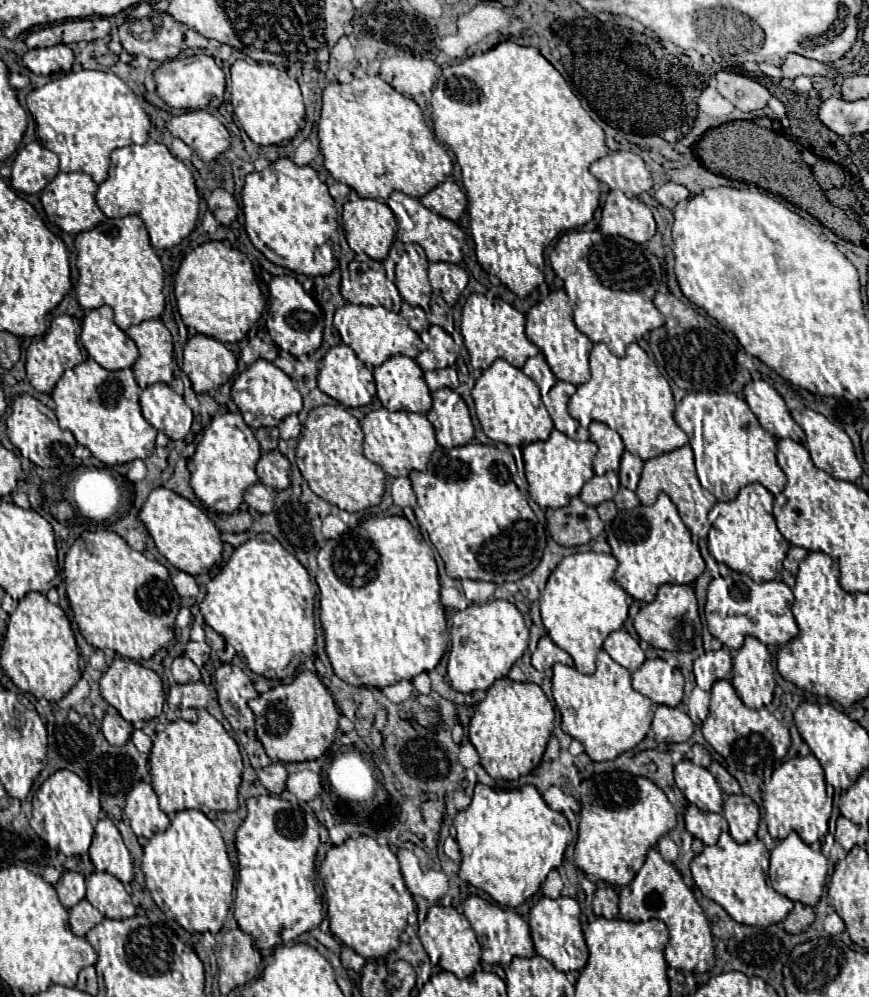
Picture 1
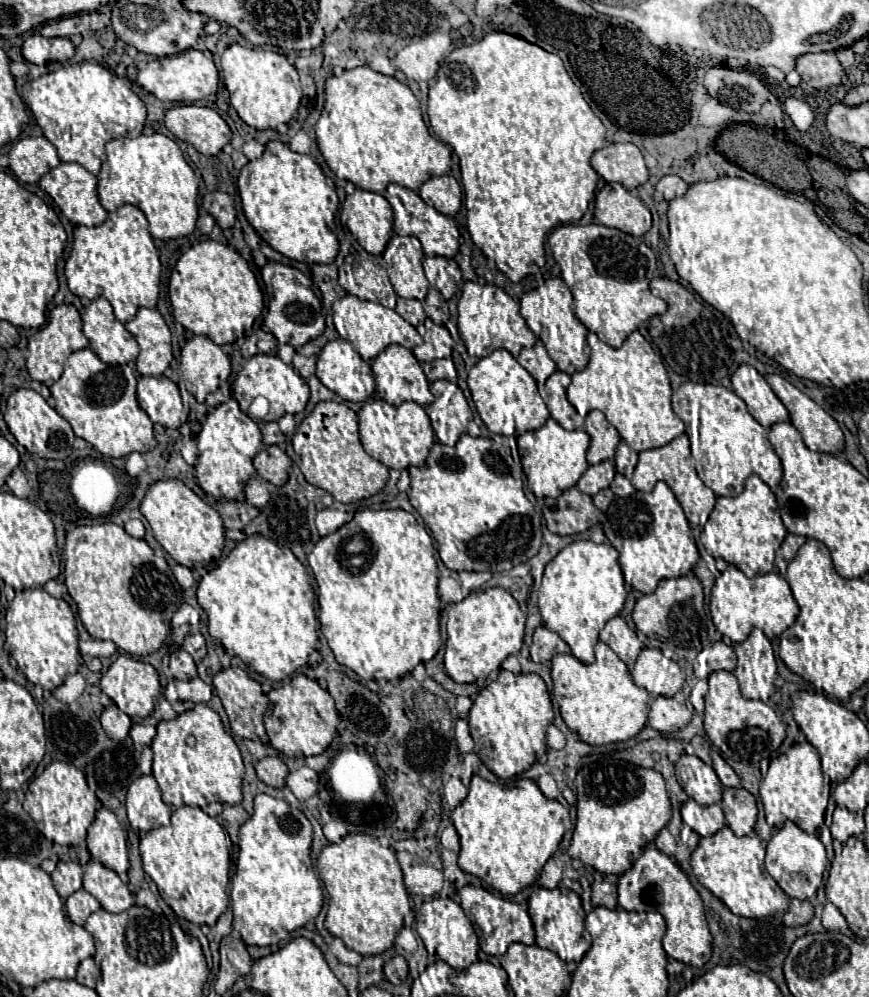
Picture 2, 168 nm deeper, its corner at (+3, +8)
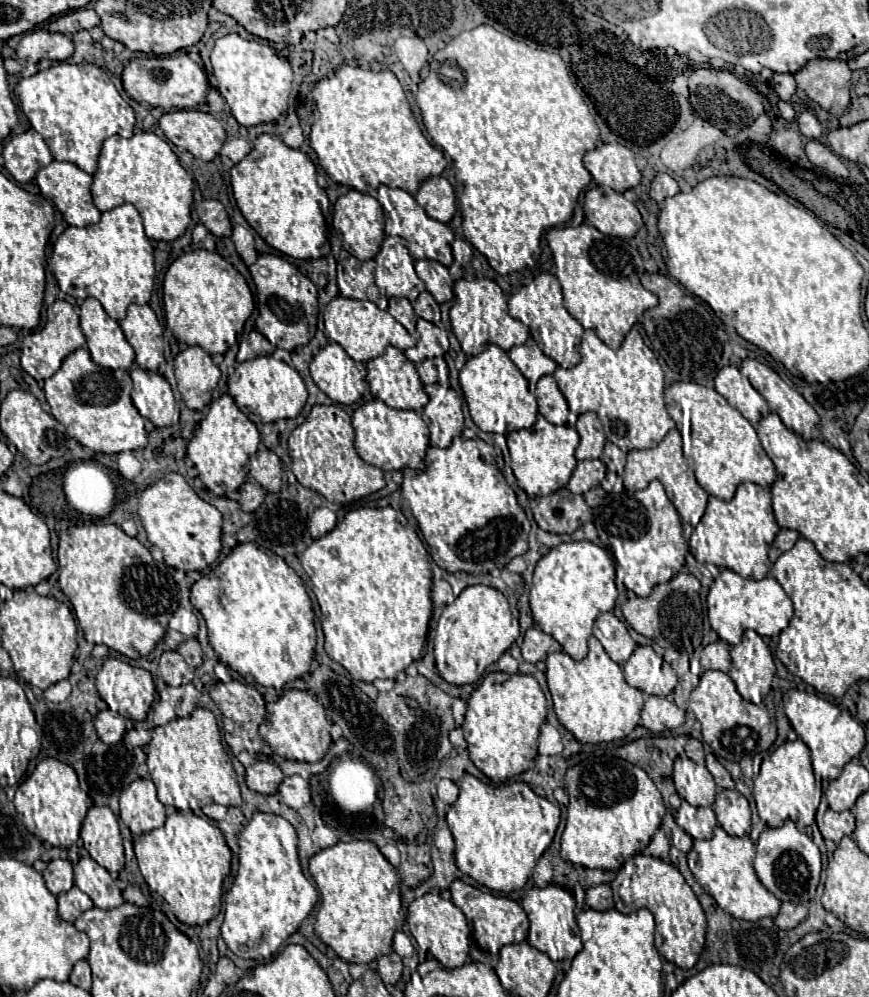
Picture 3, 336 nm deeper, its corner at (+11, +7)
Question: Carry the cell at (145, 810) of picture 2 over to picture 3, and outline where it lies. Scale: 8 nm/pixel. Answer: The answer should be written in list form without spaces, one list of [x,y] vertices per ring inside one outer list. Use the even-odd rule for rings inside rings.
[[[137,779],[123,789],[119,808],[120,819],[135,835],[153,831],[165,823],[165,807],[157,799],[155,785],[149,779]]]

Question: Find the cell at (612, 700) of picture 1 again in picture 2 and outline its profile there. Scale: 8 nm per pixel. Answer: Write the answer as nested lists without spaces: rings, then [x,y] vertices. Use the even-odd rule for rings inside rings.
[[[605,644],[595,646],[595,662],[581,664],[571,654],[557,654],[551,660],[553,696],[559,702],[563,722],[591,746],[623,742],[641,732],[647,722],[651,694],[633,684],[625,662]]]

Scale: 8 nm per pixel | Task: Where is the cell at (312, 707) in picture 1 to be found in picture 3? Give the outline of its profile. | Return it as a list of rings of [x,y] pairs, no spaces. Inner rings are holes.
[[[293,689],[293,691],[287,691],[277,703],[267,705],[267,723],[259,727],[259,733],[269,743],[275,755],[291,761],[317,763],[325,757],[331,745],[329,727],[331,725],[325,717],[323,705],[311,693]]]

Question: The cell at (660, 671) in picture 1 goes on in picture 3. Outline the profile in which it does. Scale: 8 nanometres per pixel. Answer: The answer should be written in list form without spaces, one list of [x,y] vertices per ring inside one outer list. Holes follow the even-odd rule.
[[[639,645],[629,661],[623,665],[625,681],[647,695],[669,695],[675,689],[677,675],[671,665],[663,661],[661,655],[653,651],[649,645]]]

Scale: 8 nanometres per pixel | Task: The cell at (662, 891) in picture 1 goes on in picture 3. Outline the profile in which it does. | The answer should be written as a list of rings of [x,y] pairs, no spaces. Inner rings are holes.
[[[635,855],[619,869],[615,881],[611,883],[615,909],[621,913],[637,911],[641,907],[647,907],[657,923],[657,939],[655,947],[661,957],[675,963],[681,969],[691,969],[705,945],[705,913],[693,893],[693,889],[687,885],[683,875],[677,867],[671,863],[665,863],[661,859],[655,859],[651,855]]]

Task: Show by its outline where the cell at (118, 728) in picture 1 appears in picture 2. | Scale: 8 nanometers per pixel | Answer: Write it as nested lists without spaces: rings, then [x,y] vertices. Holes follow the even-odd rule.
[[[111,704],[101,714],[101,726],[111,740],[121,742],[127,738],[129,730],[131,730],[131,718],[125,712],[121,712],[115,704]]]

